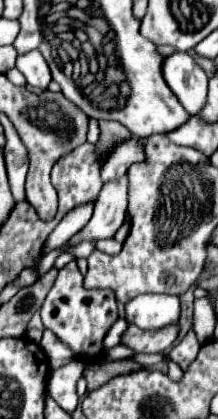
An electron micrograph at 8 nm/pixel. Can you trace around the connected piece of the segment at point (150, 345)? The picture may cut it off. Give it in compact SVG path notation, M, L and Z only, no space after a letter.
M129 325L121 335L121 345L133 349L135 353L165 353L177 339L179 325L173 329L159 329L157 333L145 333L137 325Z

